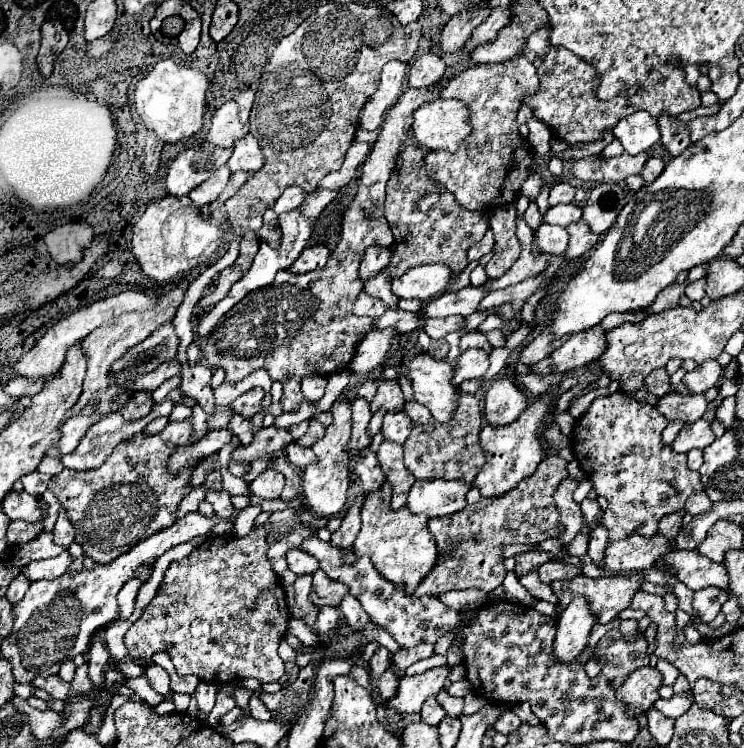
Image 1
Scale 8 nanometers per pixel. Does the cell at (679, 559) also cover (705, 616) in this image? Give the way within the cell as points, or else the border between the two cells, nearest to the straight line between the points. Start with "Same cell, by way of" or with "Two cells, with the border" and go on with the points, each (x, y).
Two cells, with the border (695, 591), (713, 586), (729, 594)

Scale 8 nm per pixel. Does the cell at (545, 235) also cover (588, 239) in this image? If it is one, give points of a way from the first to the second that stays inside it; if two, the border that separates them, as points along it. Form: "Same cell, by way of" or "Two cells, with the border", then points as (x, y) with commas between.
Two cells, with the border (564, 257), (565, 253), (567, 252), (567, 247), (569, 244), (569, 232), (567, 227)

